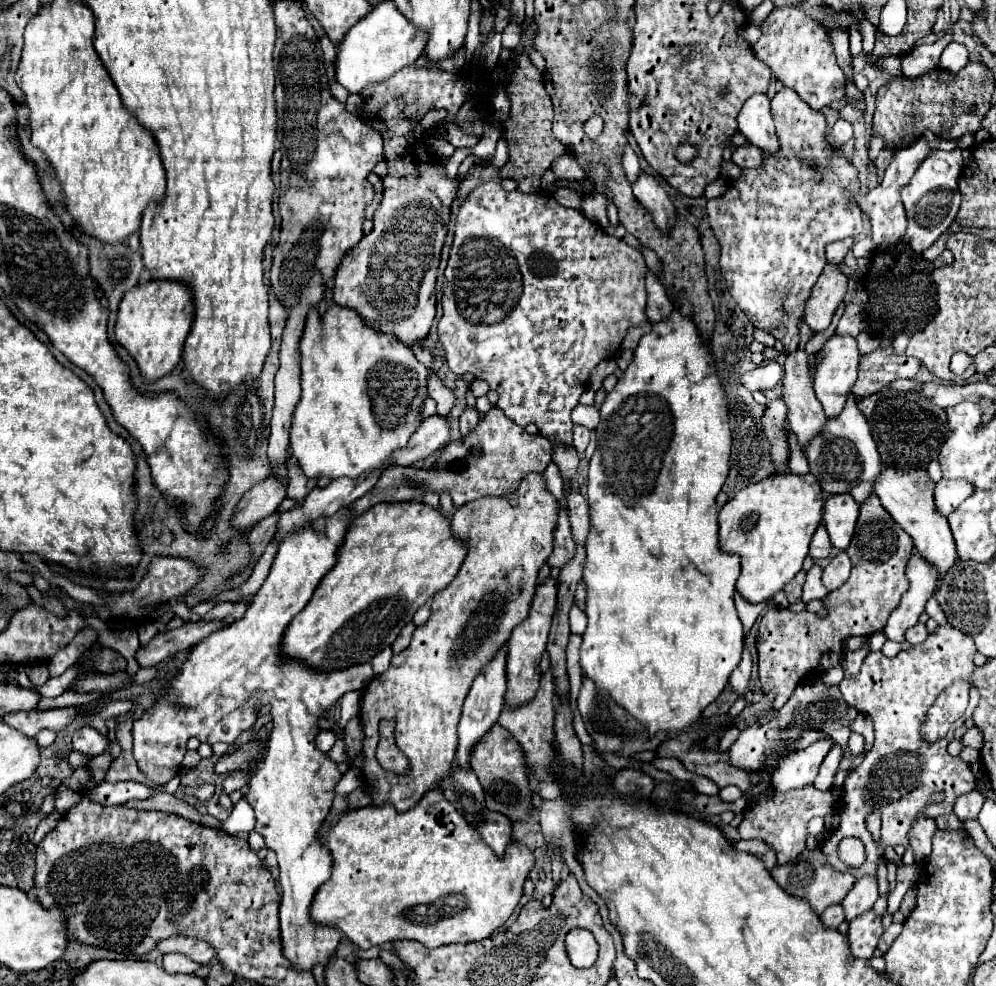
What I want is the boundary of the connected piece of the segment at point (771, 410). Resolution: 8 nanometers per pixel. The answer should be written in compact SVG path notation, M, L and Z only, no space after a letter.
M772 399L764 415L760 417L762 423L762 433L770 441L770 455L772 455L772 465L776 469L776 475L788 471L788 459L790 459L790 443L788 443L788 433L786 433L786 419L788 417L788 407L784 405L784 399Z

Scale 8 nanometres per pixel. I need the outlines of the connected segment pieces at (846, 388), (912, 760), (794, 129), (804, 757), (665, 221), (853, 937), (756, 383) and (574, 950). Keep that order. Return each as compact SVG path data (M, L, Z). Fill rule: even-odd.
M832 335L824 347L822 347L822 361L816 367L816 375L814 375L814 393L816 399L822 403L824 413L828 419L838 417L844 409L844 403L848 399L848 395L852 395L852 385L856 381L856 369L858 369L858 361L860 361L860 351L858 351L858 343L854 337L850 335Z
M940 625L936 633L928 635L928 639L920 645L914 645L910 651L900 651L896 657L886 657L884 653L870 653L864 659L864 665L854 679L844 679L840 683L840 691L846 703L854 705L858 711L870 715L874 721L876 741L872 749L866 753L862 763L856 769L846 771L846 779L842 785L840 799L840 823L828 833L828 837L820 843L820 851L826 855L828 863L836 871L848 871L844 863L838 859L838 843L844 837L858 837L866 847L866 861L860 869L850 869L856 879L866 875L876 875L878 865L884 861L886 845L904 845L910 847L910 831L916 817L940 817L944 813L952 813L954 801L976 789L976 777L970 767L960 757L950 757L946 753L946 745L954 739L956 727L964 725L964 720L972 716L974 707L980 701L978 689L969 689L968 711L962 719L954 723L944 739L936 743L926 743L920 737L920 725L924 725L924 717L932 707L932 701L948 689L948 685L956 681L970 681L976 669L974 665L976 645L972 637L960 633L950 625ZM936 793L942 793L944 799L938 803L930 803L928 799ZM870 811L878 811L882 817L882 837L876 841L872 833L866 829L866 815Z
M784 87L784 91L774 95L772 117L782 145L780 153L764 157L764 171L744 169L740 181L730 183L722 197L708 201L708 221L720 243L720 271L730 295L754 327L772 333L788 351L794 351L798 347L798 319L804 317L810 289L826 265L824 247L862 233L862 211L848 197L848 193L858 195L860 183L856 169L844 159L842 151L826 141L824 115L812 111L794 89Z
M824 739L808 749L802 749L800 753L790 753L782 757L772 775L774 789L778 793L786 793L788 789L802 789L804 785L812 785L820 769L820 763L830 751L830 747L832 739Z
M640 173L634 183L634 197L650 211L654 225L660 227L660 233L668 233L668 229L676 225L676 209L654 177Z
M868 911L852 919L848 929L848 943L850 943L852 955L856 959L872 959L872 953L876 949L880 935L882 935L880 915L874 915L872 911Z
M776 361L766 363L766 367L760 365L754 371L742 375L742 385L752 391L768 391L774 389L778 383L780 383L780 363Z
M572 929L566 935L566 955L570 963L578 969L592 967L598 955L598 945L590 931L586 929Z

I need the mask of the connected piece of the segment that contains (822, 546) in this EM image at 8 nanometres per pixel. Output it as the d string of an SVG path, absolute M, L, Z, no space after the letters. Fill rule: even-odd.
M824 523L818 525L814 537L812 537L812 543L810 543L810 555L814 559L826 559L830 555L830 539L828 539L828 531L824 529Z

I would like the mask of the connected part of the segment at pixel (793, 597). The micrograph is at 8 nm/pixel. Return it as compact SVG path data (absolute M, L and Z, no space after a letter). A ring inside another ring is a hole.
M800 571L800 575L798 575L790 585L784 587L786 597L790 597L790 603L796 603L796 601L800 599L800 595L802 595L802 585L804 585L804 577L806 577L806 571Z

